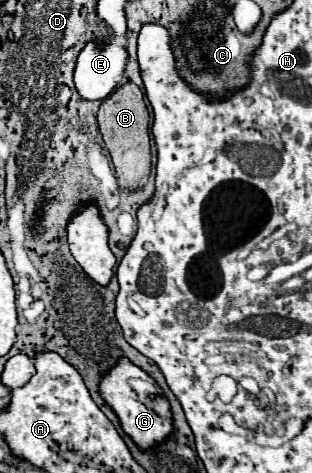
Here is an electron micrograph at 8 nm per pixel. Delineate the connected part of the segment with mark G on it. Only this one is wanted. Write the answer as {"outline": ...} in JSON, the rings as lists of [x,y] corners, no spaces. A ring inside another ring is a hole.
{"outline":[[[122,357],[106,377],[100,381],[100,395],[110,405],[110,409],[118,415],[120,425],[124,433],[140,447],[140,449],[150,449],[150,445],[158,445],[158,441],[166,441],[170,433],[174,433],[174,421],[170,417],[170,403],[166,397],[162,397],[161,388],[154,379],[144,371],[138,369],[128,358]],[[145,394],[148,395],[145,399]],[[155,396],[156,397],[150,397]],[[144,399],[144,401],[140,401]]]}

